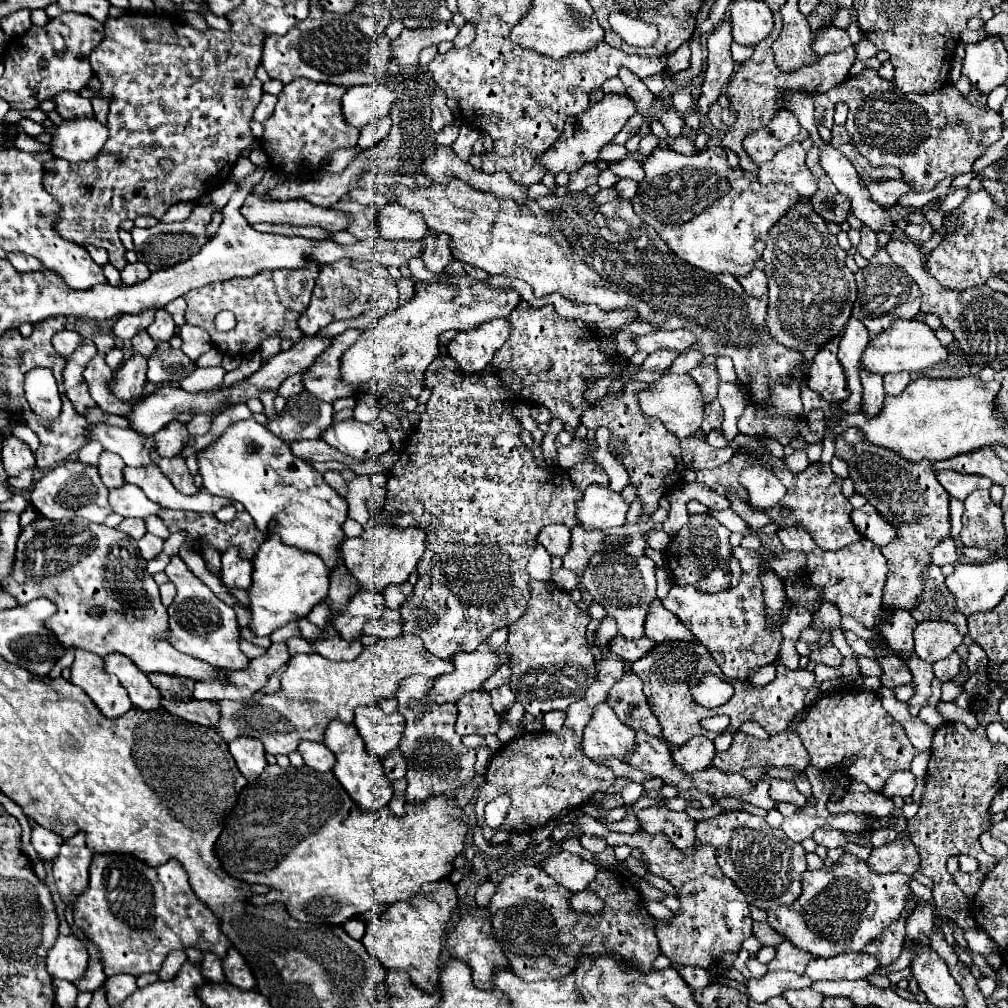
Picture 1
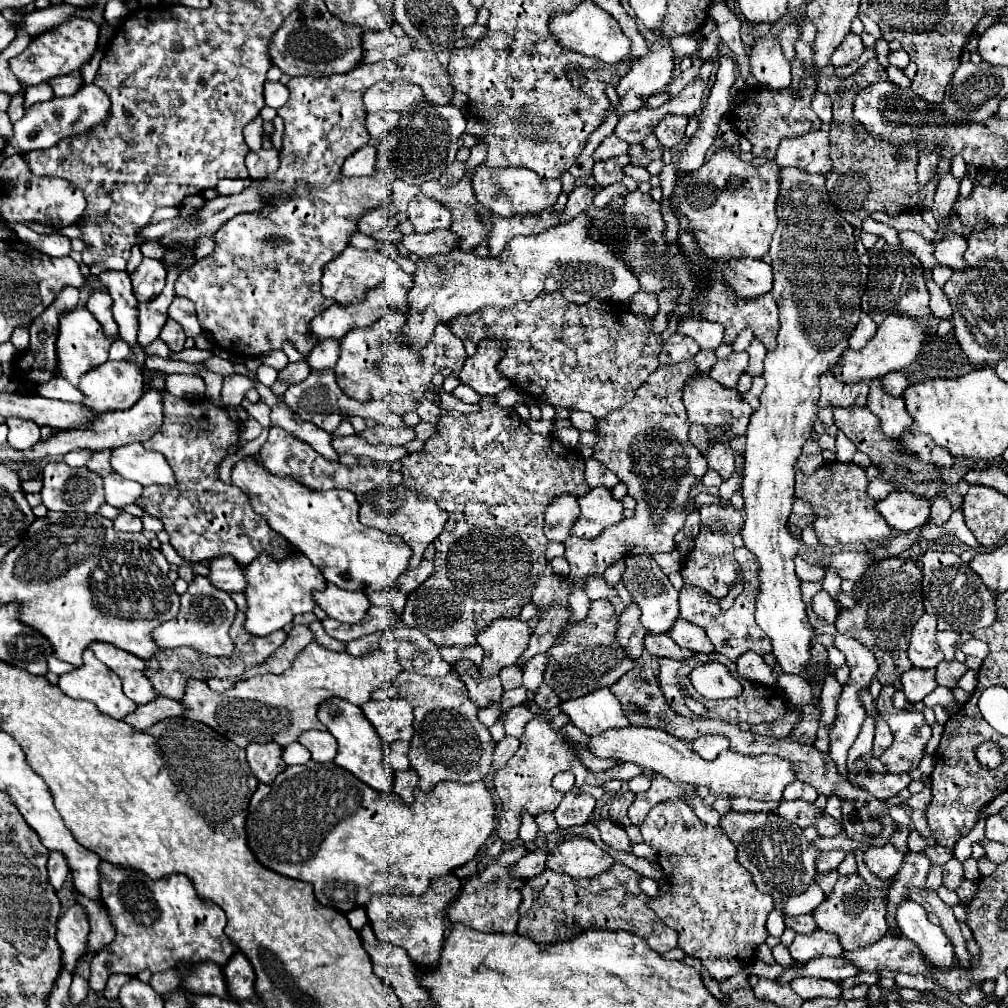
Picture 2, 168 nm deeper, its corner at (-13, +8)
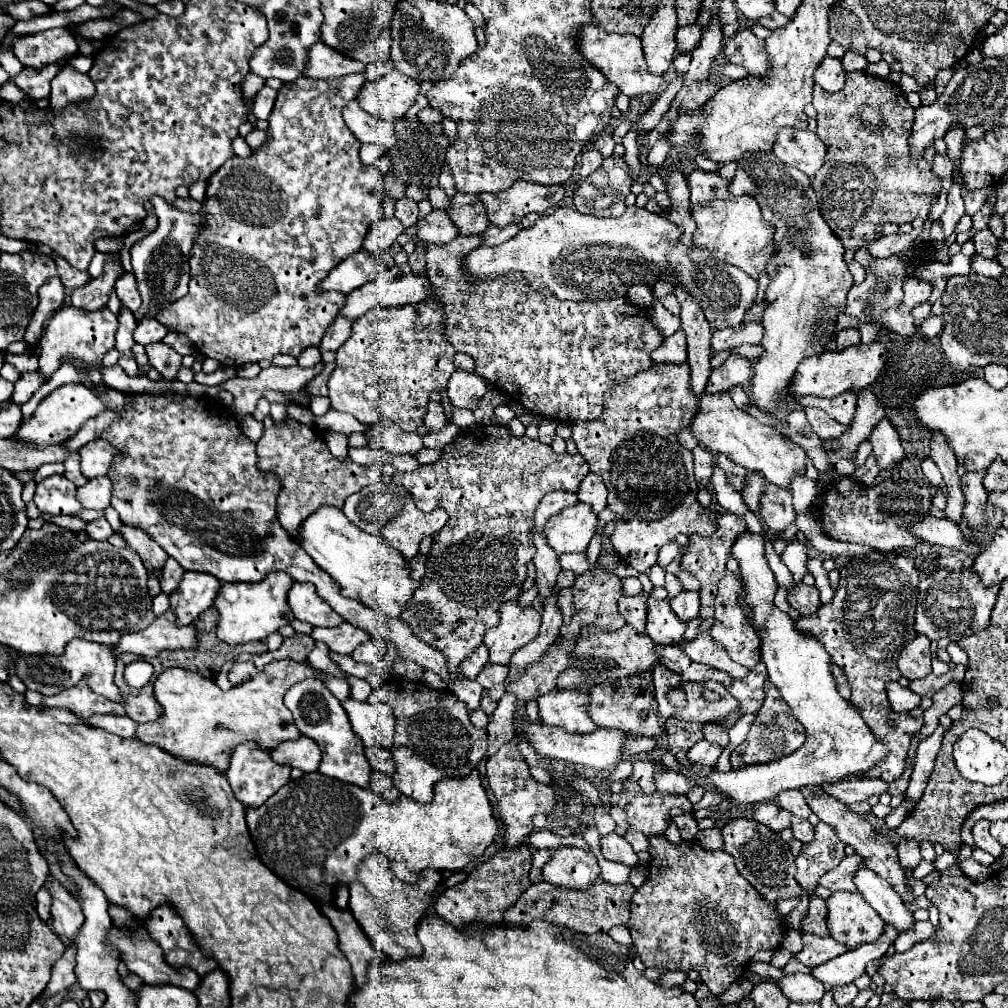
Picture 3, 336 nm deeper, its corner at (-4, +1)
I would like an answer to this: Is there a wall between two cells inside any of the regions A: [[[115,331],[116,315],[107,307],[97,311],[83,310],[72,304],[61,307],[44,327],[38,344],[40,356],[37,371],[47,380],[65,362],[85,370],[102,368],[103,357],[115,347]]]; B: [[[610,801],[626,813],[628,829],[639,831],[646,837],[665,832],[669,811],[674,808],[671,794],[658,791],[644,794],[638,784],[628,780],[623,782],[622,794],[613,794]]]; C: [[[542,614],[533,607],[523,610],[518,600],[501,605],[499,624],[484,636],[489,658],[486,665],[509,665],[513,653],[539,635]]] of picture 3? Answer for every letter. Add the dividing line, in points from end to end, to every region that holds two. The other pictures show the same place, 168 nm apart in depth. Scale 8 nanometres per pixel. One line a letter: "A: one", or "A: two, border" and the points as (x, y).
A: one
B: one
C: one

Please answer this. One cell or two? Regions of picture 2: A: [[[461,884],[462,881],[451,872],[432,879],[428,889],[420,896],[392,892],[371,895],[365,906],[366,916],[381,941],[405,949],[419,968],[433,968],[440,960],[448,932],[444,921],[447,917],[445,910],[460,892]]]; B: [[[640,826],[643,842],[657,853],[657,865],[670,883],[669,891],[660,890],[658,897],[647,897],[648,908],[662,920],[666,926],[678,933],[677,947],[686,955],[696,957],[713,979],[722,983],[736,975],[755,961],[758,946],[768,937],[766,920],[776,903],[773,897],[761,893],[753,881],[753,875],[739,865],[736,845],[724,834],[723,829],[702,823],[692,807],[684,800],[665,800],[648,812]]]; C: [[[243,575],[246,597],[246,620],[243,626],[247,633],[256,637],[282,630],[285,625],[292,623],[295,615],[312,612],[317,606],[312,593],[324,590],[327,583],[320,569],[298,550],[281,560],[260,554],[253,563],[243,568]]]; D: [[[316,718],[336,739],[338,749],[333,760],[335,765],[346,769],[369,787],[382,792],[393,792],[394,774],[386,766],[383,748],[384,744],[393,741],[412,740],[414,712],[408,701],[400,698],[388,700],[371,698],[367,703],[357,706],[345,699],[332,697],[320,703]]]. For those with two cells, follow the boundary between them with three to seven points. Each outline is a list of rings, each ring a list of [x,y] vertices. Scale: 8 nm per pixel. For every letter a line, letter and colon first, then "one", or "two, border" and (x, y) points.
A: one
B: one
C: one
D: two, border (359, 706), (365, 718), (375, 728), (383, 744)

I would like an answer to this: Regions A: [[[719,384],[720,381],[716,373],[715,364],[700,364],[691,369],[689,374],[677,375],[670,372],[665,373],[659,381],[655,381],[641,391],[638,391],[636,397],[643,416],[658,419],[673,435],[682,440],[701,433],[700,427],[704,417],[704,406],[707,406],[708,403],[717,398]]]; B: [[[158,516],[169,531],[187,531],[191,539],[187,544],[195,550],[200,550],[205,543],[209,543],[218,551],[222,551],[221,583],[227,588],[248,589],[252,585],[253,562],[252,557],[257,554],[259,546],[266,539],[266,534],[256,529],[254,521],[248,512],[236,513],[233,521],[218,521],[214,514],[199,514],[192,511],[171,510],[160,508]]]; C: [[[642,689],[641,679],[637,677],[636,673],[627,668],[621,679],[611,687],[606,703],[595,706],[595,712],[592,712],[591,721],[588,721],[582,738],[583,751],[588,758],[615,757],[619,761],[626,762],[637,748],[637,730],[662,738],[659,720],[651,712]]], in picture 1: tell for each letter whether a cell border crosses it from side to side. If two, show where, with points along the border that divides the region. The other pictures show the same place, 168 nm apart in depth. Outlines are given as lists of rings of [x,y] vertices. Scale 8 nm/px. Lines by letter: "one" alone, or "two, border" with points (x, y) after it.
A: two, border (688, 375), (698, 386), (704, 405)
B: two, border (223, 553), (229, 547), (235, 546), (243, 557), (251, 560)
C: two, border (607, 702), (615, 715), (635, 732)

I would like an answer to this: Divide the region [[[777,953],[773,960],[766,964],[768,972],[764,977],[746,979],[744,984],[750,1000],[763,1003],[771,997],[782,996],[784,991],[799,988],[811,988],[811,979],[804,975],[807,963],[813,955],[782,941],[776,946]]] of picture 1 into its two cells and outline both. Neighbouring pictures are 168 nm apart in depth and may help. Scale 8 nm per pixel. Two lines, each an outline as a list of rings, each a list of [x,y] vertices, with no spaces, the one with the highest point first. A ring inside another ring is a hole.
[[[784,940],[776,948],[776,956],[766,964],[768,972],[791,971],[797,975],[804,975],[807,963],[814,959],[811,953],[795,947],[790,941]]]
[[[791,971],[767,972],[764,977],[746,979],[744,984],[750,1000],[763,1003],[771,997],[782,996],[784,991],[799,988],[811,988],[811,979],[807,975],[797,975]]]

